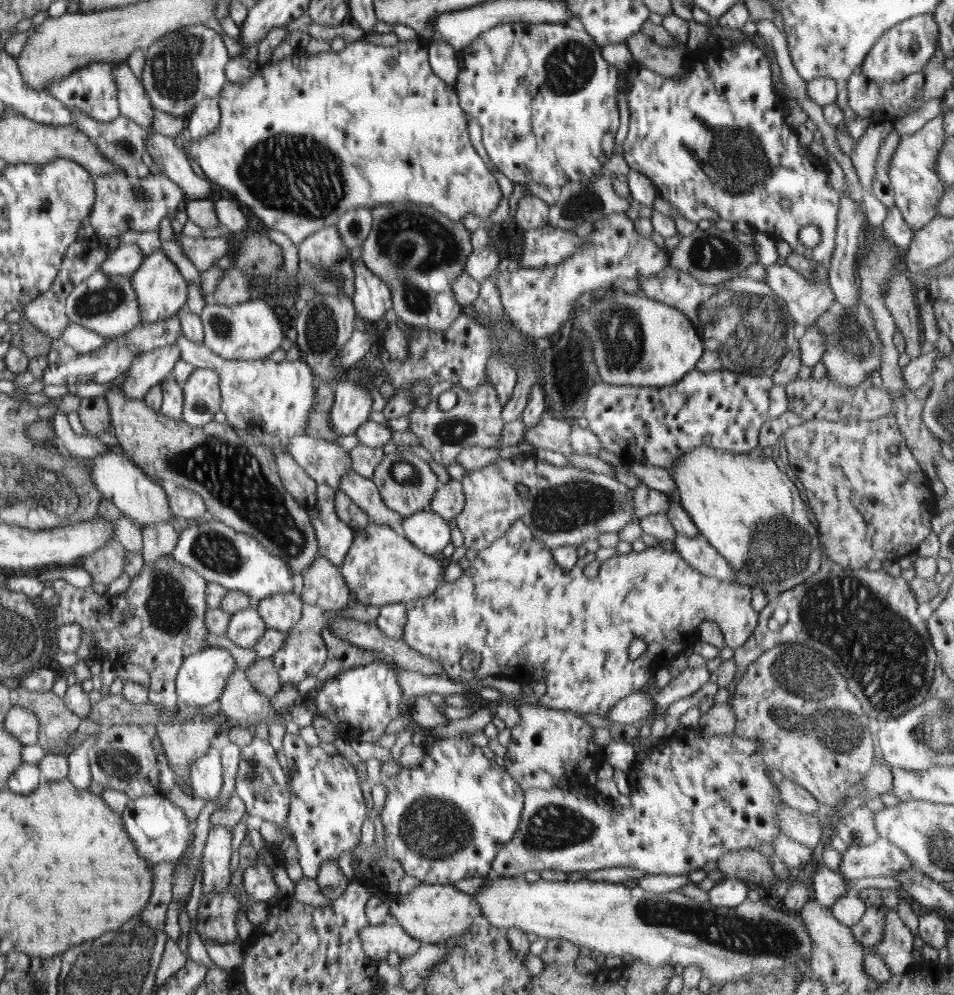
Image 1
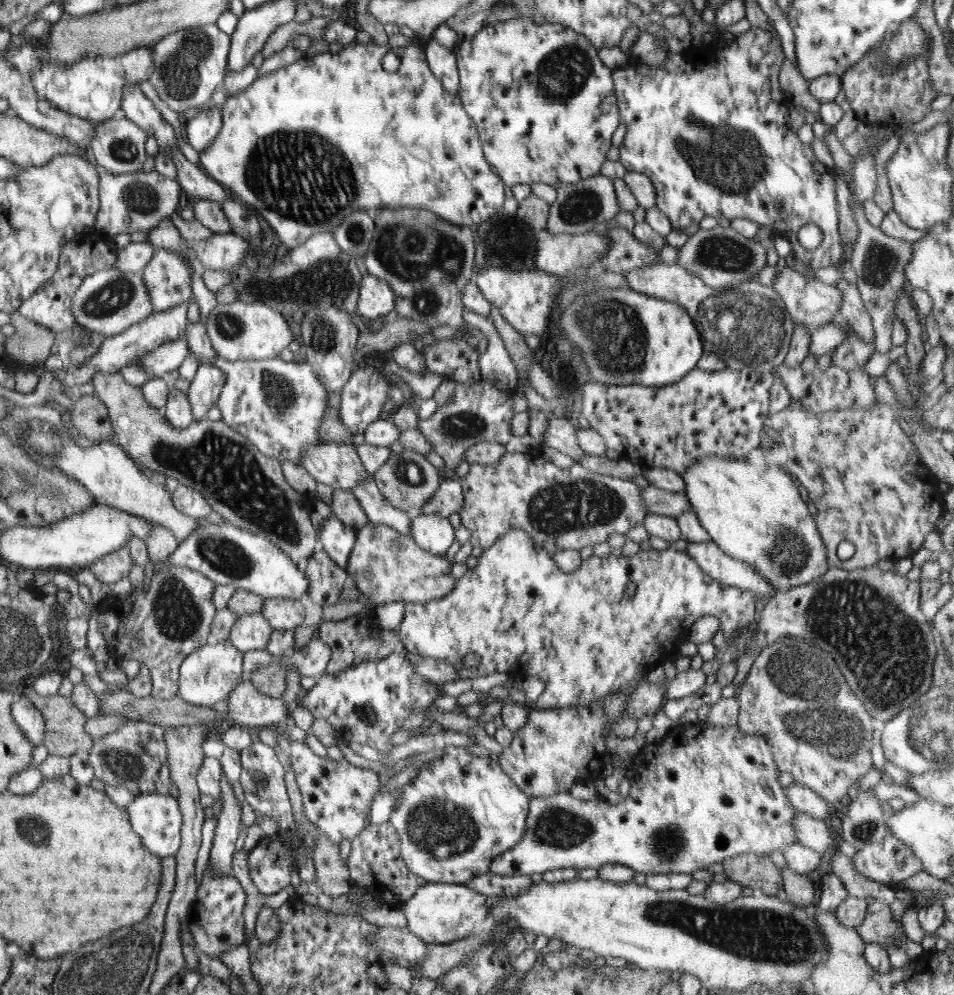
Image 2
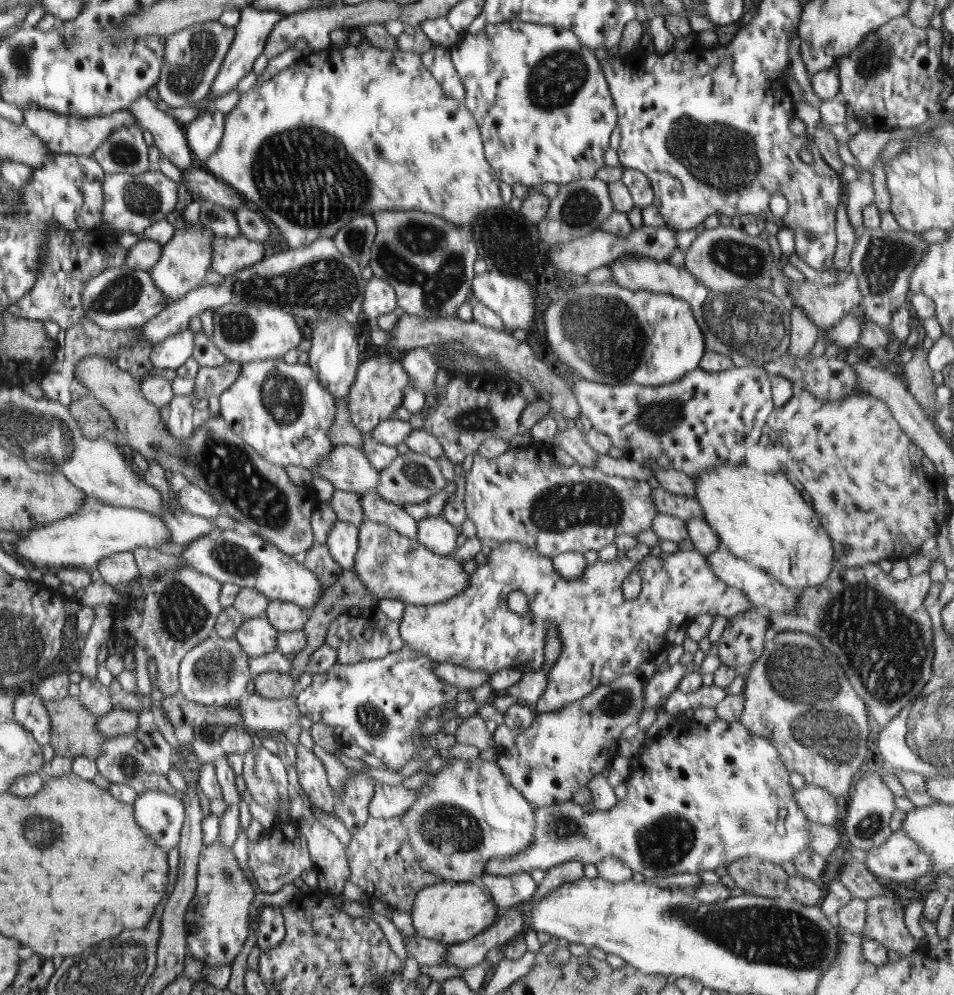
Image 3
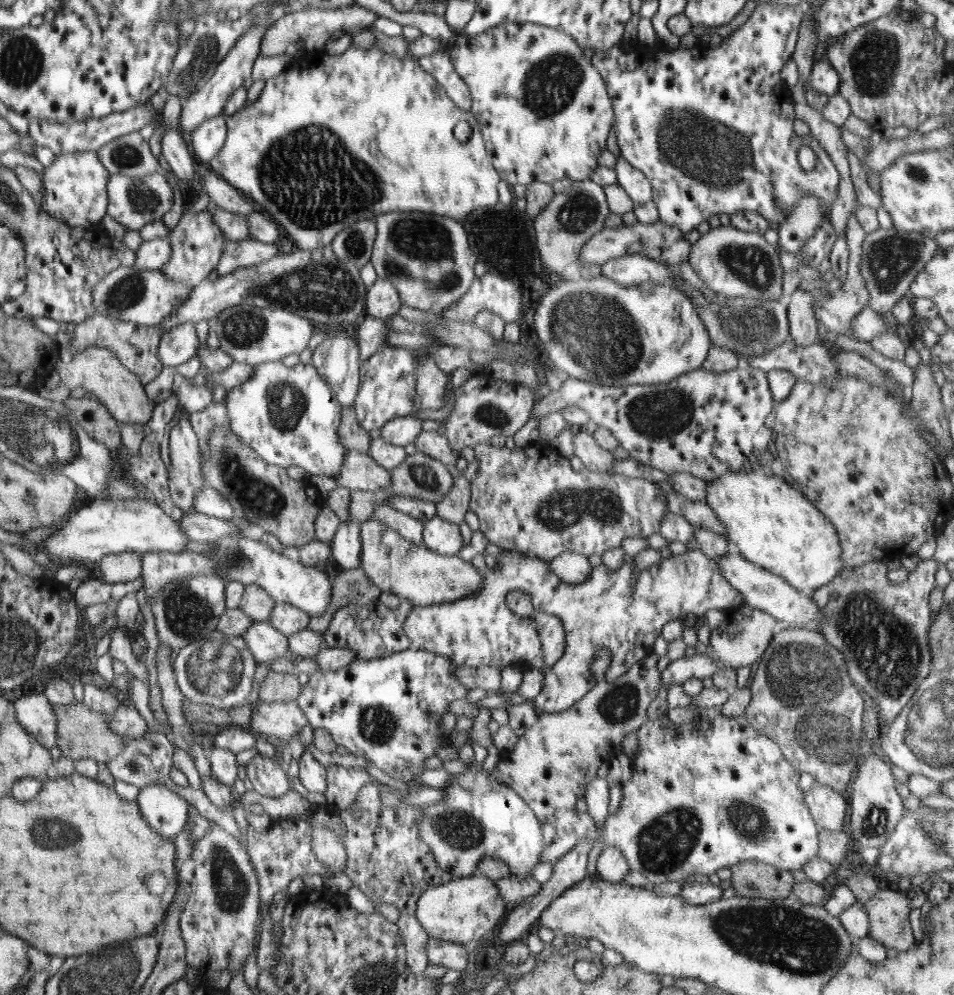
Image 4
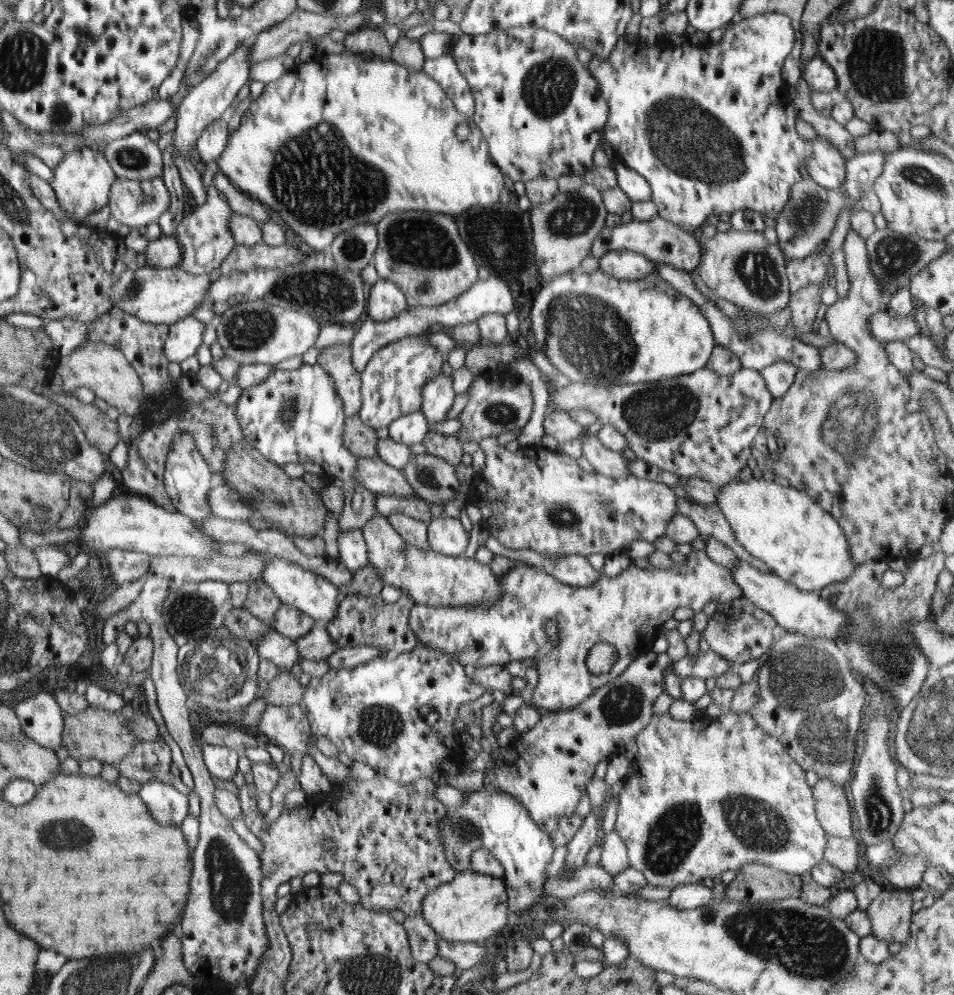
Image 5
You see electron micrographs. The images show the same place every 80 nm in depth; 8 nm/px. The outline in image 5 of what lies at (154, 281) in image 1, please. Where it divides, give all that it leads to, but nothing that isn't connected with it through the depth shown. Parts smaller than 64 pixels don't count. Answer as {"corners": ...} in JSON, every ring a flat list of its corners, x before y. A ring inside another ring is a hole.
{"corners":[[209,185,207,187,207,201,199,206,195,212,187,216,184,215,173,235,183,250,183,257,176,268,184,270,192,276,217,274,227,256,238,243,231,228,233,213,227,198,214,185]]}

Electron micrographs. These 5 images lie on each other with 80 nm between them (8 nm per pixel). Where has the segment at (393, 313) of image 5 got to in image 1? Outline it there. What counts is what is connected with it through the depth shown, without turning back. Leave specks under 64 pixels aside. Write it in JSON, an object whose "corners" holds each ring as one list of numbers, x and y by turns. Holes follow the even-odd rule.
{"corners":[[361,259,354,261,353,306,356,317,370,323,376,323,389,315,393,309,390,288,366,268]]}

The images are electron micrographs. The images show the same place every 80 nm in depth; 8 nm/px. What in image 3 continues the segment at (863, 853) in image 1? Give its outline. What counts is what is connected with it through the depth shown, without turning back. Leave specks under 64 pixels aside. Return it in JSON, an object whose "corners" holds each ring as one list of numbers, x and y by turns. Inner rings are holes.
{"corners":[[902,828,896,830,880,846,867,851,864,864,874,876,901,884,912,883,926,872,931,872,935,865,933,858,912,838,908,838]]}

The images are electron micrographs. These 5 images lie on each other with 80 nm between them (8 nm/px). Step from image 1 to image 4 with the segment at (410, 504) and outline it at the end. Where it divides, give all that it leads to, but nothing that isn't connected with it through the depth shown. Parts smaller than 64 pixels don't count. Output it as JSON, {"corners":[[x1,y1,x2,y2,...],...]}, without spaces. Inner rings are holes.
{"corners":[[418,450,393,468,391,477,392,484,380,488,377,498,386,501,390,497,412,497,416,501,438,503,454,484,454,477,443,462]]}

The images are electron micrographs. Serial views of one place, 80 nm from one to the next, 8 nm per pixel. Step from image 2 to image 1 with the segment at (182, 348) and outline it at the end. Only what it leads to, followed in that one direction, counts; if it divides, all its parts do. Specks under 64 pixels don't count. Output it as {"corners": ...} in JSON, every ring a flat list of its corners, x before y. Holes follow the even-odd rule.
{"corners":[[176,345,142,352,129,366,126,381,120,384,123,393,133,399,144,398,151,386,172,376,173,368,180,360,180,348]]}

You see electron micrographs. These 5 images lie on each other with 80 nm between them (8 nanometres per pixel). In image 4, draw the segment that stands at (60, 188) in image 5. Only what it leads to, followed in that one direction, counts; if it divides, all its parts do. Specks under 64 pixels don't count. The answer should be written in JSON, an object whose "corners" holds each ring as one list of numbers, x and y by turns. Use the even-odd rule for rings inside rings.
{"corners":[[97,151,70,152,55,155,52,164,45,168,43,174,43,200,39,201,41,211,52,215,58,221,64,221,72,228,81,226,87,228,94,224,100,224,102,217,107,214,107,206,110,202,110,195,107,186,110,182,111,173,107,165,99,159]]}

